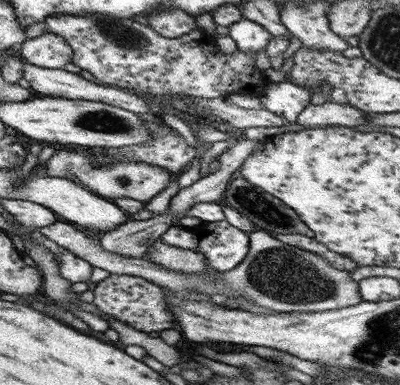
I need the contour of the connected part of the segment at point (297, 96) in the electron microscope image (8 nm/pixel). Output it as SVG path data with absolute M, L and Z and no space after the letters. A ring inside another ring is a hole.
M286 79L270 82L257 97L267 111L283 117L288 123L295 123L297 115L309 104L310 91L292 84Z

